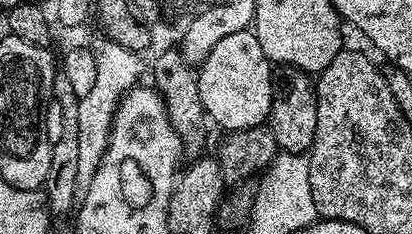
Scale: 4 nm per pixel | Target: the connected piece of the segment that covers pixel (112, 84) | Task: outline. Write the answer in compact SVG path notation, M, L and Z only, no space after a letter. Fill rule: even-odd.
M102 39L98 46L93 46L96 61L96 83L92 91L79 100L80 107L80 167L78 168L78 184L85 187L96 175L100 163L104 159L104 151L110 142L112 119L118 110L118 102L132 88L139 84L138 76L142 73L142 61L137 52L128 47L120 47L120 43Z

